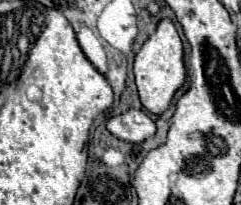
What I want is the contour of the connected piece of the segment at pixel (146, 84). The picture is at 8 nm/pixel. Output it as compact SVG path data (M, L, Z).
M161 18L157 24L157 30L147 38L147 42L141 46L141 50L135 54L133 74L139 90L139 98L143 104L143 110L159 116L167 110L171 104L175 92L185 84L185 62L183 62L183 42L177 34L175 24L169 18Z

